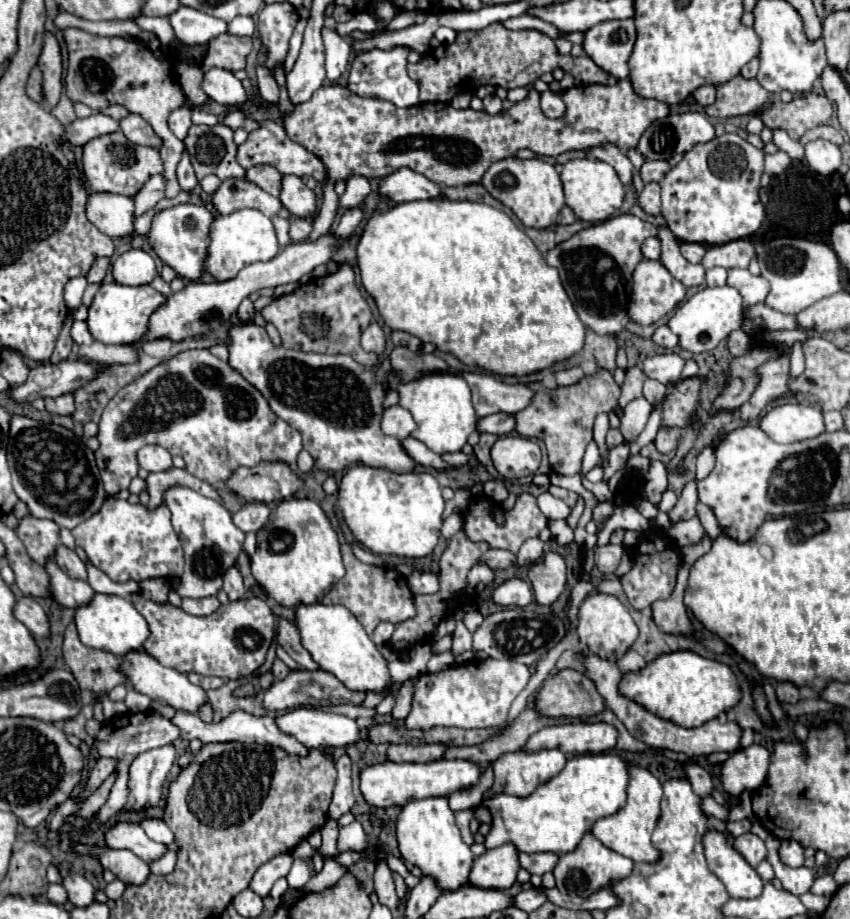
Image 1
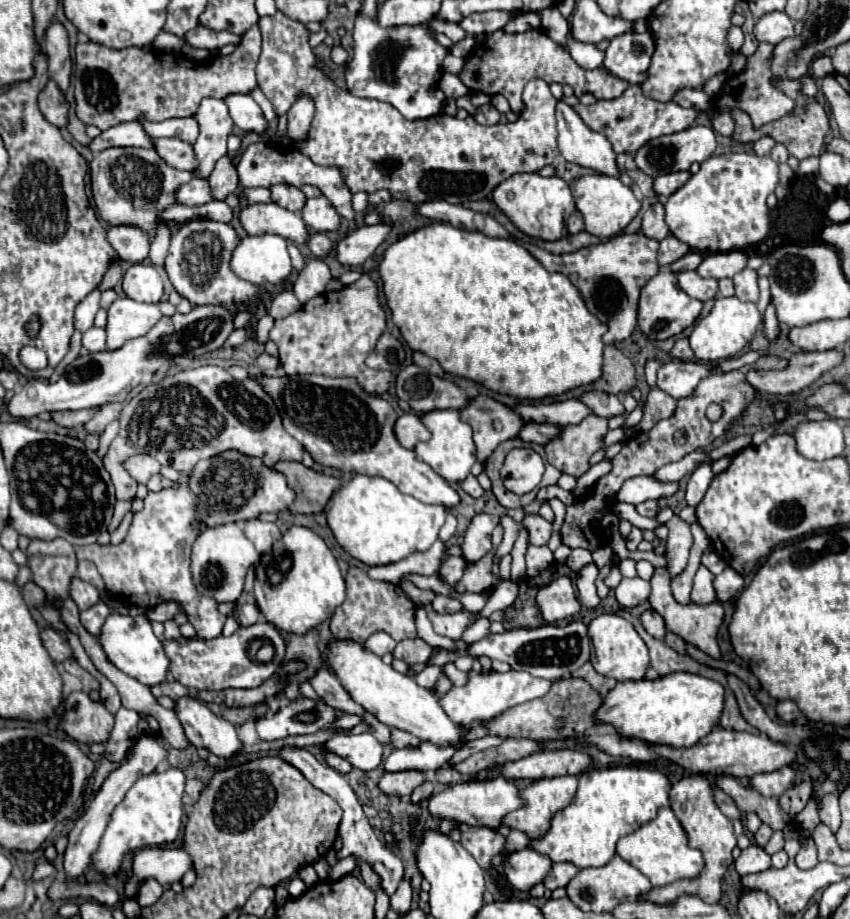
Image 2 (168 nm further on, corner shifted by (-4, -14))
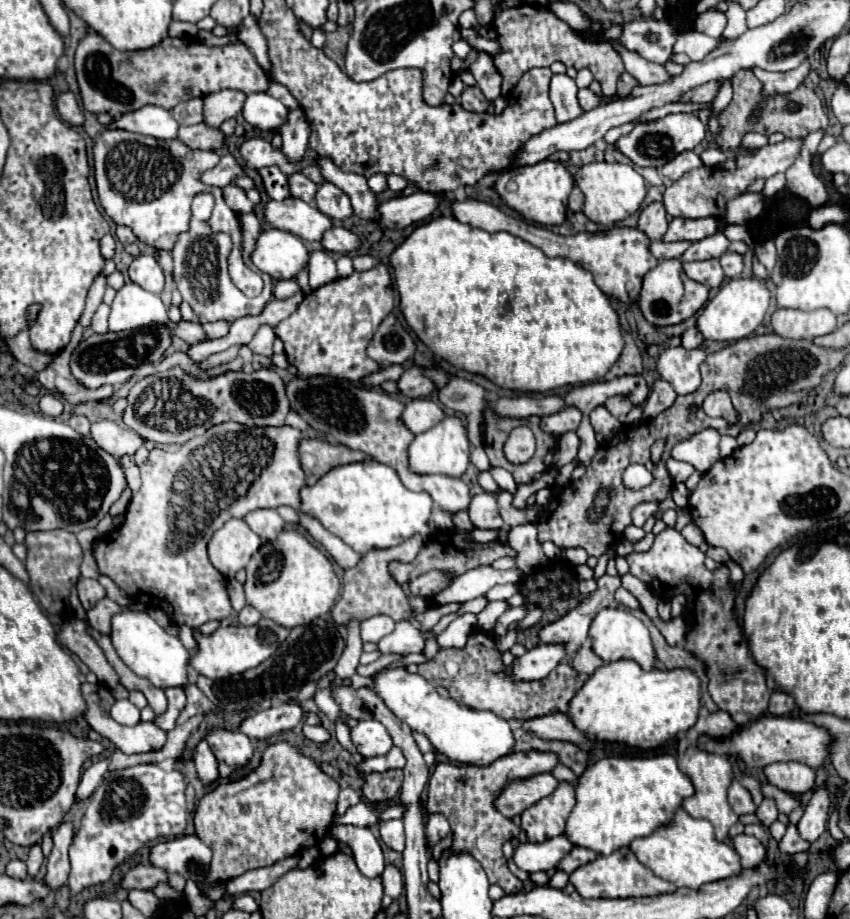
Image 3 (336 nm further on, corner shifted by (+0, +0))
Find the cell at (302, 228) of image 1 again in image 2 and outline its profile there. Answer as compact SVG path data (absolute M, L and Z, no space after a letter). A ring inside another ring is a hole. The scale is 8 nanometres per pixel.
M312 232L310 234L310 240L308 240L308 248L312 250L314 256L322 258L322 256L328 256L332 252L332 242L326 234L320 234L320 232Z

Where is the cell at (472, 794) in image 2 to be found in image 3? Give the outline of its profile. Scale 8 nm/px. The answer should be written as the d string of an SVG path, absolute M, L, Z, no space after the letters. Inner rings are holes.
M538 774L526 780L512 782L500 792L496 800L496 808L504 816L512 818L516 814L522 814L526 808L530 808L544 796L550 796L556 790L556 784L560 782L552 774Z

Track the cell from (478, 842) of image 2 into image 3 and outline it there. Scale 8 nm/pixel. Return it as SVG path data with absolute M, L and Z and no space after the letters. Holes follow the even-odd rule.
M514 752L510 756L498 758L488 768L478 766L466 766L466 764L452 764L452 762L440 762L436 770L430 776L428 782L428 800L426 800L426 812L434 814L440 812L448 818L452 828L452 850L456 852L468 852L472 854L488 874L490 884L498 884L506 894L522 892L524 884L508 870L508 860L502 854L504 842L516 838L520 834L520 828L506 816L502 816L494 808L494 800L500 796L500 792L514 780L532 778L544 772L552 772L558 764L558 756L550 752ZM466 776L466 782L460 782L460 778Z

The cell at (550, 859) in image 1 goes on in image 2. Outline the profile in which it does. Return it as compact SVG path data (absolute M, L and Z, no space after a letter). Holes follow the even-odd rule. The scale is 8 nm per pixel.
M570 862L554 864L552 870L548 872L548 878L544 878L542 884L544 884L548 890L556 890L556 888L560 888L560 886L566 886L566 884L576 876L576 872L578 872L578 868L576 868L574 864L570 864Z

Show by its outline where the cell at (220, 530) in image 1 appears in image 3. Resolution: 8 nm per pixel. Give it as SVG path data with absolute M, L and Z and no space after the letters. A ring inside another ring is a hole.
M232 518L218 532L214 532L208 544L208 556L220 574L232 578L248 564L252 554L262 544L262 538L256 536L244 520Z

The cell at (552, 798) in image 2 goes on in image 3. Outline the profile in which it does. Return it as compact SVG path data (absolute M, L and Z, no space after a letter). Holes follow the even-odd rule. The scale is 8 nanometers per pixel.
M560 782L552 796L536 802L522 814L522 830L530 842L544 842L552 836L564 834L566 820L576 804L574 786Z

